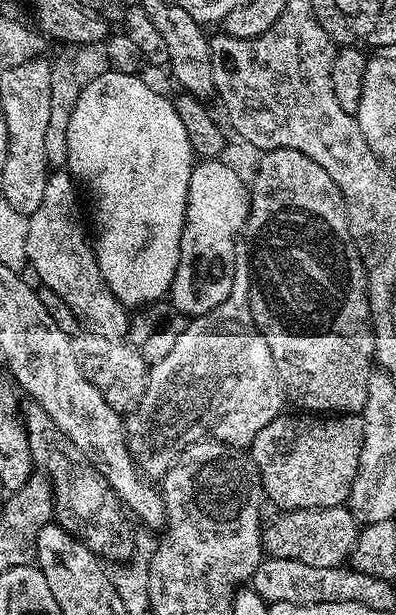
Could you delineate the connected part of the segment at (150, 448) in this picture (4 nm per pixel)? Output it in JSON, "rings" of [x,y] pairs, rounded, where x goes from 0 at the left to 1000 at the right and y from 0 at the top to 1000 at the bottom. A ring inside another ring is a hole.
{"rings":[[[604,393],[593,400],[593,444],[588,446],[588,465],[578,485],[568,485],[568,491],[558,491],[558,498],[475,519],[462,527],[457,543],[447,543],[447,556],[437,556],[437,569],[427,569],[427,576],[417,576],[417,582],[407,582],[374,597],[371,618],[361,623],[361,637],[316,676],[321,712],[323,717],[336,719],[338,740],[351,745],[359,745],[359,741],[422,741],[429,738],[432,728],[444,727],[442,730],[449,730],[455,725],[497,722],[503,717],[525,712],[548,715],[558,722],[578,722],[586,728],[614,732],[639,719],[639,712],[649,712],[649,706],[659,706],[659,699],[669,699],[669,693],[679,693],[679,686],[702,680],[717,668],[715,657],[720,659],[715,628],[705,621],[705,610],[694,607],[689,582],[679,576],[679,563],[657,543],[654,533],[639,524],[639,511],[634,509],[634,405],[624,402],[621,395]]]}

